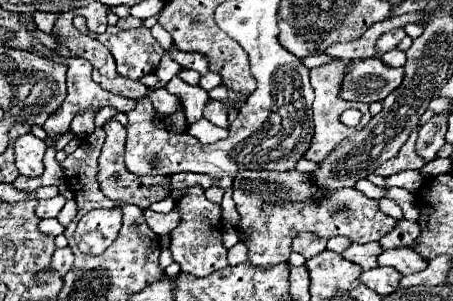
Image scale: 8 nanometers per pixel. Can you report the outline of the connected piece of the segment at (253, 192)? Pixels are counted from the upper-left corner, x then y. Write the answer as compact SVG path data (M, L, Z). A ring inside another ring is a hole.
M240 172L234 178L234 202L240 212L240 238L248 246L248 256L254 256L252 266L270 268L286 262L290 256L290 240L298 232L314 232L318 236L344 236L352 242L380 240L394 228L394 218L378 210L376 200L366 198L356 188L342 188L336 192L324 192L312 184L308 172Z

